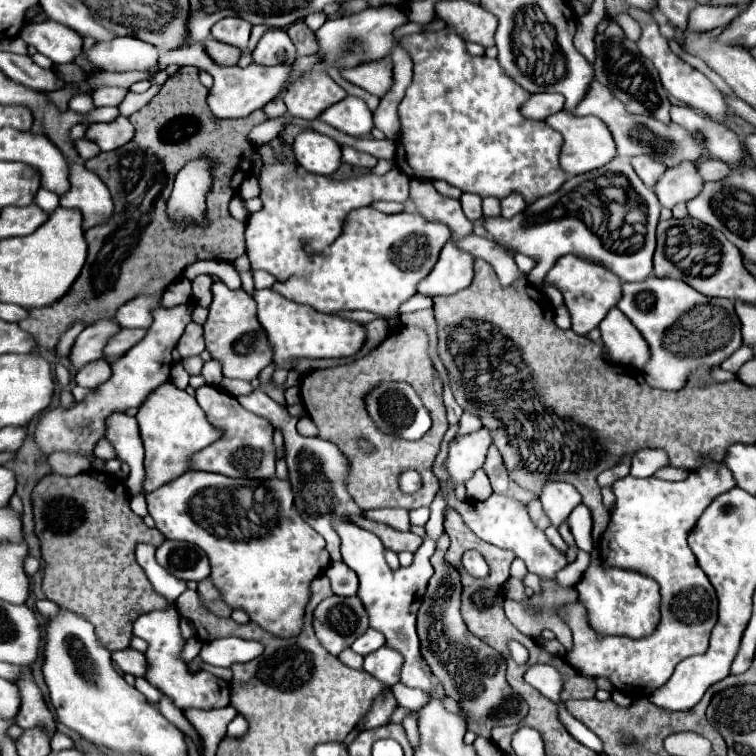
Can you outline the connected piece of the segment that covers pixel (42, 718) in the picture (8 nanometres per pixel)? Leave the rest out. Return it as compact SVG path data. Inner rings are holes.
M22 674L22 678L18 678L16 682L18 690L20 690L20 710L16 714L16 724L20 728L34 728L34 726L48 726L50 732L56 730L54 724L54 716L48 710L40 688L36 686L36 682L32 680L30 674Z

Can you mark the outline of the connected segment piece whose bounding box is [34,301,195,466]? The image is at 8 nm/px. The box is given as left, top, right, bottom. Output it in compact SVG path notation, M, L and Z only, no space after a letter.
M190 301L172 308L158 306L156 310L152 310L154 322L148 328L146 336L134 348L130 348L128 354L112 362L112 376L106 382L94 388L82 402L76 402L70 408L58 406L42 414L34 430L34 442L40 448L40 452L44 456L50 456L54 452L80 454L90 462L90 466L94 466L96 460L94 448L102 438L106 438L106 420L114 412L126 412L128 408L138 408L156 386L160 386L170 378L170 362L172 362L170 352L174 350L184 328L192 322L190 314L194 308L195 303Z

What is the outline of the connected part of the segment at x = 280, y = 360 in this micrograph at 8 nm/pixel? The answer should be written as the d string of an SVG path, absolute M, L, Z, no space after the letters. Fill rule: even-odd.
M256 290L254 300L258 304L258 322L266 332L276 368L292 370L294 362L300 358L348 358L354 356L366 340L364 324L328 316L304 304L294 304L280 294L274 294L274 290Z

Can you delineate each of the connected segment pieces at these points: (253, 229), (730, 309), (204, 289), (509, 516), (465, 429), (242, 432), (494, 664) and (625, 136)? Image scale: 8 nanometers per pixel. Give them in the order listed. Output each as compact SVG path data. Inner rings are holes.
M274 138L268 146L274 150L276 162L266 164L260 172L260 200L264 206L262 206L262 210L250 214L246 220L246 254L250 258L252 270L266 270L278 282L284 282L284 280L288 280L292 276L300 276L300 274L308 276L314 268L314 262L342 234L344 222L352 210L366 208L372 202L380 202L380 200L396 200L396 202L408 200L410 178L406 178L406 174L402 174L402 170L398 170L398 168L390 170L384 176L376 176L376 174L350 174L346 178L336 178L336 174L316 176L316 174L302 170L302 166L294 158L284 154L284 144L280 142L280 138ZM304 244L312 246L314 252L306 254L302 250Z
M650 276L642 282L624 284L618 306L648 342L650 358L644 374L650 386L662 386L662 390L682 390L700 366L716 368L742 346L734 302L702 296L680 280Z
M198 276L198 284L192 284L192 294L198 300L198 306L208 308L212 302L212 278Z
M448 490L444 492L444 500L446 500L446 506L456 510L466 526L478 536L482 538L484 542L490 542L498 548L508 548L512 550L518 558L522 558L528 566L528 572L540 576L540 578L548 578L548 580L554 580L556 578L556 572L562 570L568 562L566 562L566 556L562 552L558 552L544 536L542 530L538 530L532 522L530 522L530 516L528 516L528 510L524 504L512 500L512 498L506 498L506 496L498 496L498 494L492 494L488 500L482 500L482 502L470 502L470 500L458 500L456 498L456 492L454 490Z
M465 411L459 422L457 436L462 436L482 427L480 419L475 414Z
M216 386L198 388L196 400L200 408L206 412L210 424L222 430L224 434L212 446L192 454L190 470L216 472L232 478L272 478L276 466L276 448L272 448L272 424L266 418L260 418L244 410L234 396L230 396L228 392L220 392Z
M448 534L440 536L436 542L436 552L432 554L434 576L428 582L428 590L424 594L424 602L418 612L418 638L420 652L428 662L432 674L440 680L448 698L460 702L464 712L466 728L478 736L490 738L492 726L510 726L520 724L526 714L526 702L508 686L504 672L504 658L490 646L482 644L474 638L460 616L460 576L454 568L444 564L444 554L450 546Z
M592 78L582 102L578 102L578 106L572 108L570 112L574 116L596 116L602 122L606 122L606 126L616 142L616 150L618 150L620 158L632 158L638 154L654 154L660 162L664 162L668 168L672 168L680 160L696 162L702 152L700 142L696 138L692 138L692 134L686 134L686 130L682 130L678 124L672 122L670 126L662 126L662 122L658 122L654 118L642 118L642 116L628 114L626 108L622 106L622 102L618 102L618 98L614 94L610 94L610 90L606 86L602 86L596 78Z

